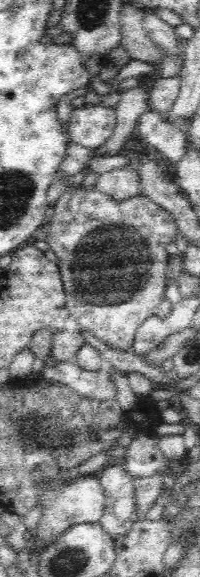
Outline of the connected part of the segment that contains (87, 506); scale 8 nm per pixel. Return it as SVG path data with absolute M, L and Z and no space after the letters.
M98 475L81 476L65 484L61 489L45 492L36 504L42 510L42 518L34 529L35 541L46 546L75 524L95 524L102 518L105 509L105 494Z

